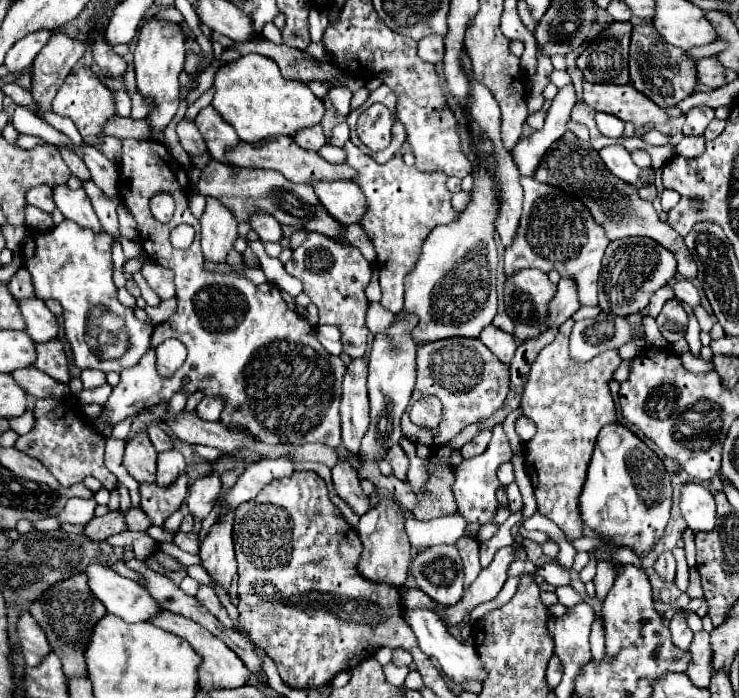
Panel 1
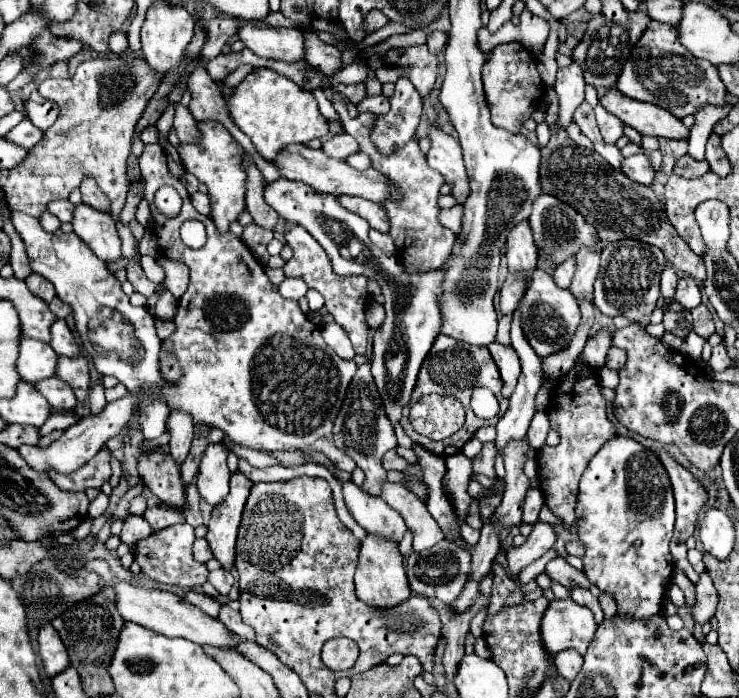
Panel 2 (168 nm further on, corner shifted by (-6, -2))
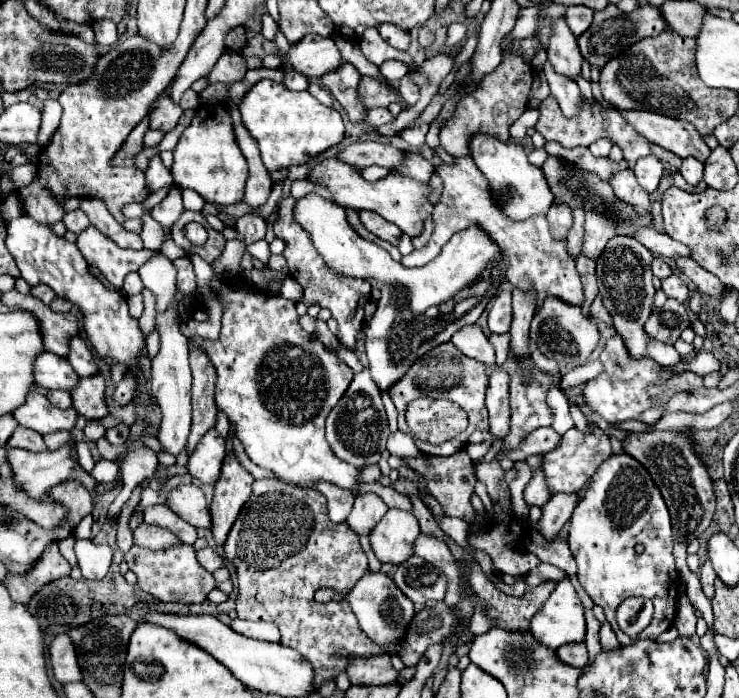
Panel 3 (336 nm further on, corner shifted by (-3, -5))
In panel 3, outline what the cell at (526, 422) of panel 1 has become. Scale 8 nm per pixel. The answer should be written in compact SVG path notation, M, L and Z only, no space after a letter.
M551 427L537 429L537 431L533 431L533 433L519 445L519 449L515 451L515 457L509 457L509 459L525 461L525 457L529 457L529 455L533 455L533 453L545 455L547 451L551 451L551 449L557 447L559 439L561 439L561 435L555 433Z

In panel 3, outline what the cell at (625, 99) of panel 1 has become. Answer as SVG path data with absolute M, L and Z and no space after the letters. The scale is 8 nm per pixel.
M621 111L621 113L625 115L625 121L633 125L643 137L647 137L655 145L665 147L667 151L673 151L679 157L693 155L705 161L711 153L711 149L705 145L697 129L687 121L647 111Z

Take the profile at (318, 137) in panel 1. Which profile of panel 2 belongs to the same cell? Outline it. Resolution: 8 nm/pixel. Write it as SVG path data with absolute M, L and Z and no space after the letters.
M338 134L338 136L330 138L330 140L326 140L326 142L322 144L322 150L324 150L328 156L332 156L332 158L346 160L350 154L360 152L360 146L358 146L358 142L356 142L350 134Z

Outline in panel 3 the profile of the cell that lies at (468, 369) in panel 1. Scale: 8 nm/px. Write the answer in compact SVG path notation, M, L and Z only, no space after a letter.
M443 343L443 345L437 345L433 351L429 351L427 355L423 355L421 359L417 359L411 369L407 371L407 375L397 381L389 395L399 411L399 431L405 433L405 429L409 429L405 425L405 409L407 409L407 403L413 401L413 399L419 399L419 397L433 397L433 399L449 399L449 401L455 401L457 405L461 405L467 415L469 415L469 427L453 437L453 441L447 441L443 445L429 445L429 443L423 443L419 439L415 439L415 445L425 453L425 455L453 455L457 451L461 451L465 445L467 445L467 439L473 431L489 431L489 415L485 411L485 391L487 391L487 383L489 383L489 377L485 373L485 365L483 363L477 363L475 359L469 359L467 355L463 355L461 351L457 351L453 347L453 343Z

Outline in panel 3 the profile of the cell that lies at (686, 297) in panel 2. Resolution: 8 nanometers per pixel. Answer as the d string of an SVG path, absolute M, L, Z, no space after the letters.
M671 275L671 277L667 277L667 279L663 279L661 281L663 283L663 291L665 291L665 295L667 297L671 297L671 299L677 299L679 303L689 303L689 289L687 289L687 285L683 283L683 279L679 279L677 275Z

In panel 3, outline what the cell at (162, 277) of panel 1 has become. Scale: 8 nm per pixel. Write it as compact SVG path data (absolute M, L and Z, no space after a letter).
M179 257L173 261L175 269L177 269L177 291L183 293L185 297L191 295L197 287L195 283L195 273L193 273L193 265L189 261L189 257Z

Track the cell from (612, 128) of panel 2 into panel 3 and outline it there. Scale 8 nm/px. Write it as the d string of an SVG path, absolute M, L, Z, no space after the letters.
M599 139L599 141L591 143L589 149L591 149L591 153L593 153L595 157L607 157L609 151L611 151L611 145L613 145L613 143L609 143L609 139Z

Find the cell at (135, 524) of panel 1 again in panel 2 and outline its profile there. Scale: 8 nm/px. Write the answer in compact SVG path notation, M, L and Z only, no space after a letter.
M152 506L152 508L146 508L144 512L144 518L150 522L150 526L158 532L158 530L164 530L168 526L174 526L174 524L182 524L184 522L184 514L172 506Z

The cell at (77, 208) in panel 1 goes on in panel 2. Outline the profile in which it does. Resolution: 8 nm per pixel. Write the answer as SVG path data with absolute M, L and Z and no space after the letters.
M78 204L72 226L100 260L118 262L122 258L120 236L110 214L96 212L96 208L88 208L86 204Z

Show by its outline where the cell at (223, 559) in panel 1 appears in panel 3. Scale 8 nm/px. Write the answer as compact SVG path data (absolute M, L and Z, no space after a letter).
M227 455L221 469L221 479L217 481L213 501L211 501L211 533L215 545L223 545L229 535L241 507L251 495L253 475L245 471L235 455Z

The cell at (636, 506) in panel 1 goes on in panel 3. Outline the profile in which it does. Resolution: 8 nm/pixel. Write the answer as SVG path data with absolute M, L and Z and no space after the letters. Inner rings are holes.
M627 453L609 455L601 467L597 467L585 497L577 503L571 527L569 547L577 561L577 577L593 603L601 605L607 621L611 623L621 645L629 645L631 637L623 633L615 621L617 605L627 597L649 597L655 605L651 625L647 625L639 639L657 639L665 629L673 625L677 603L677 589L681 587L679 573L673 563L673 533L669 509L653 483L649 471L637 459ZM643 543L643 553L635 551L635 545Z

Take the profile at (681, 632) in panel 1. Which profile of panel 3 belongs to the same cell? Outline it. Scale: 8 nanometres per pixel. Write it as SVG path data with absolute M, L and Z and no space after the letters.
M707 561L707 563L701 567L701 585L703 585L703 593L705 593L709 599L713 599L713 595L715 595L715 591L713 591L713 581L715 581L715 579L717 579L717 575L715 575L711 563Z

